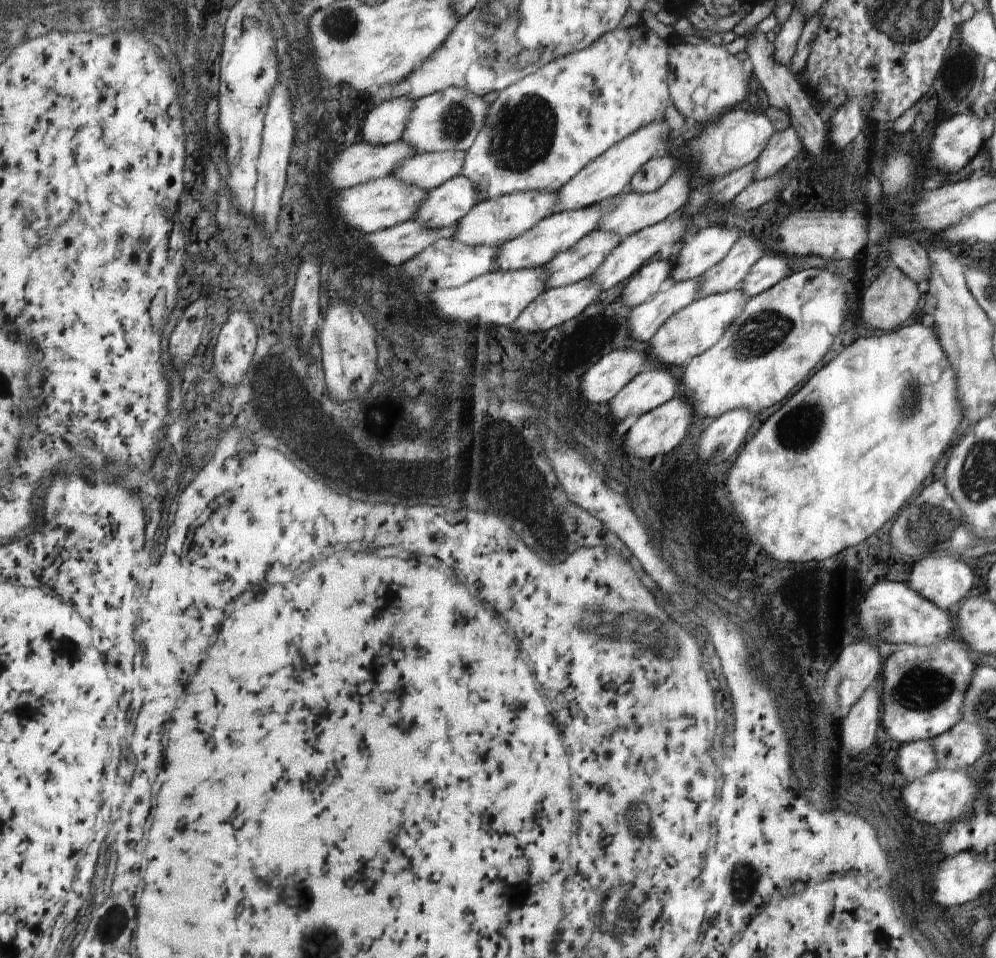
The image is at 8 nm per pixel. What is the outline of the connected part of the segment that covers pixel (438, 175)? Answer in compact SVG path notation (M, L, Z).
M438 151L414 153L405 158L391 172L404 184L414 185L430 192L440 187L462 171L465 151Z

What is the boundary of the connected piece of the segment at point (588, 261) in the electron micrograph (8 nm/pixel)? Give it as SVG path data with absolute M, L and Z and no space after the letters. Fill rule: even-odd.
M594 230L562 254L543 265L549 270L548 289L565 287L588 278L604 257L621 241L616 234Z

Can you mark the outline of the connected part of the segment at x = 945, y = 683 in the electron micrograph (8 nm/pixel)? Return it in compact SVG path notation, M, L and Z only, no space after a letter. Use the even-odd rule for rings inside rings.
M952 636L932 646L916 646L900 644L896 652L892 653L881 666L881 704L882 726L888 736L896 742L911 743L934 739L943 732L950 731L964 716L966 694L972 685L972 678L978 670L978 664L971 660L970 646L962 639L956 640Z

